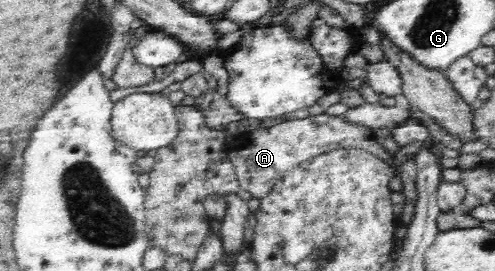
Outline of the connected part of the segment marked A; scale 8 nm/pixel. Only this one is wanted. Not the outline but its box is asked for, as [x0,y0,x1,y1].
[228,112,391,198]

